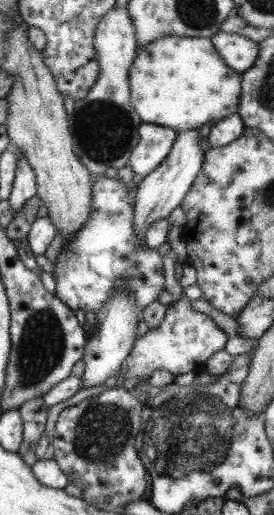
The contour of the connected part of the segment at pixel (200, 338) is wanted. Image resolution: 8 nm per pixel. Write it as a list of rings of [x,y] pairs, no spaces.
[[[184,295],[170,306],[166,306],[163,319],[154,327],[137,337],[126,357],[123,371],[126,374],[122,389],[130,392],[136,385],[136,379],[149,379],[154,370],[166,370],[174,376],[193,372],[204,372],[204,361],[214,352],[222,350],[226,334],[208,315],[194,311],[190,301]]]

